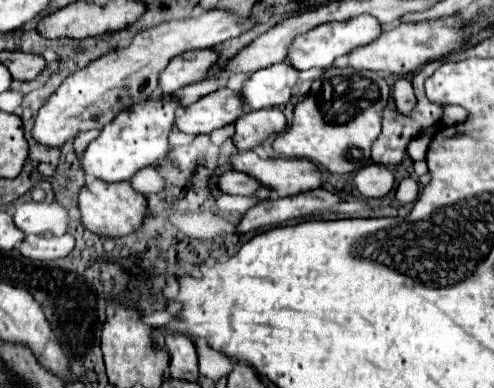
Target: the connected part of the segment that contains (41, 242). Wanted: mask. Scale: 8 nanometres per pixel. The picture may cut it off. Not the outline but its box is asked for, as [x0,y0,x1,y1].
[20,235,74,261]

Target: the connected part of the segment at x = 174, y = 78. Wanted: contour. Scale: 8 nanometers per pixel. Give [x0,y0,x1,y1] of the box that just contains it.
[160,49,218,93]

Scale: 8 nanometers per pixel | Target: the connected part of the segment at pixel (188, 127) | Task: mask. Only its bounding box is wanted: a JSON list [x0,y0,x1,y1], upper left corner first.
[176,87,242,135]

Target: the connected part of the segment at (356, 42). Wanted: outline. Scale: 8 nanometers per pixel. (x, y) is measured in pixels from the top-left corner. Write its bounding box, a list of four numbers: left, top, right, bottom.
[286,13,384,71]

